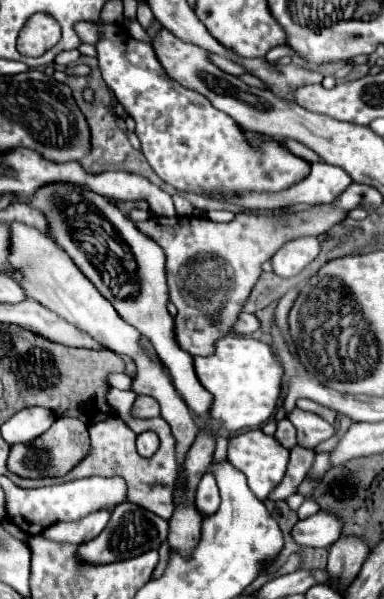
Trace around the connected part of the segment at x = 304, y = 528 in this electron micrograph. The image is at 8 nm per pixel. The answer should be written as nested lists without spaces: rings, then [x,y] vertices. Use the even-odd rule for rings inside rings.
[[[317,512],[305,520],[299,520],[291,530],[291,536],[297,544],[311,548],[327,548],[337,542],[339,534],[341,524],[337,524],[329,512]]]

